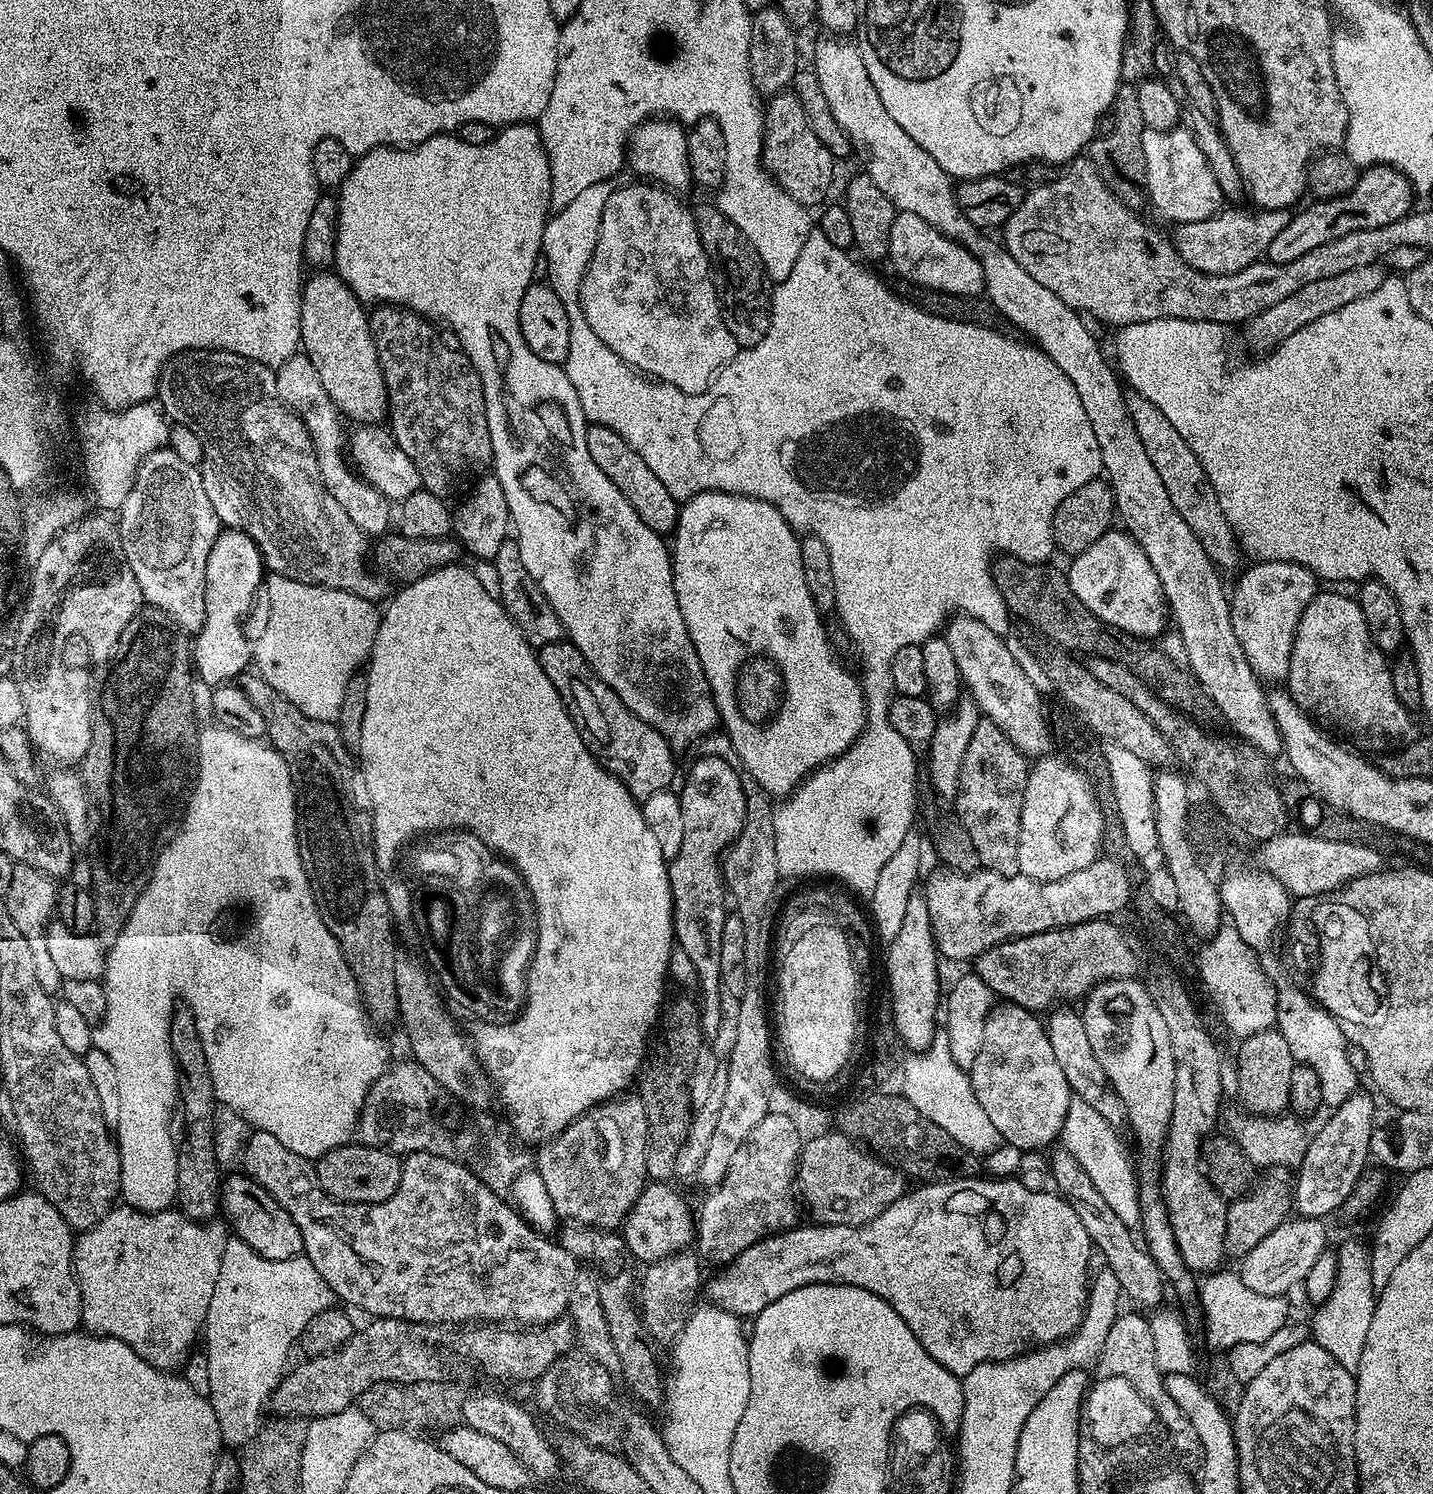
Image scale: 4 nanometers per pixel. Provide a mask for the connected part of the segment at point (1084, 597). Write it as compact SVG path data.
M1109 530L1066 568L1070 590L1099 620L1132 638L1156 638L1166 620L1164 587L1150 558L1127 531Z

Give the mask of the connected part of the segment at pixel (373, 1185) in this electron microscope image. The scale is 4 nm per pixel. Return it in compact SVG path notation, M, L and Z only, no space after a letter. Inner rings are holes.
M349 1142L321 1156L315 1161L314 1167L321 1190L332 1199L342 1204L377 1204L383 1200L389 1200L394 1190L398 1190L402 1160L397 1153L388 1152L385 1148L371 1148L368 1144Z

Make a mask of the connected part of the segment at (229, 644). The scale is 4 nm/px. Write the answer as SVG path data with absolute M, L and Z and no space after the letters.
M243 530L236 531L220 531L214 546L210 546L210 558L206 558L204 624L191 645L190 660L194 666L196 663L195 675L200 675L201 682L207 686L219 686L231 681L250 664L250 640L244 637L244 628L240 623L256 596L262 561L252 537Z

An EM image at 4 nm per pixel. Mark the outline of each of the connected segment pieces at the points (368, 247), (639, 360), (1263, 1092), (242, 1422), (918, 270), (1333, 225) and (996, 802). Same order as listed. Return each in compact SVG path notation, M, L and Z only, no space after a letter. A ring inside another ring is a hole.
M532 122L509 124L501 127L499 131L493 135L489 144L483 144L482 146L470 146L466 142L462 142L459 135L448 135L449 134L437 134L431 136L429 140L423 140L421 144L414 144L411 146L385 146L383 148L371 148L368 152L363 153L363 155L361 155L359 159L353 163L350 174L340 183L340 187L338 189L338 199L336 202L338 223L335 227L335 271L338 273L340 279L352 289L352 293L355 294L355 296L357 296L357 298L362 302L369 302L368 300L373 300L371 303L376 306L399 306L401 308L407 308L427 318L429 321L437 322L436 320L441 320L441 322L445 324L443 327L452 331L457 335L458 339L460 339L460 347L464 355L467 356L469 362L478 370L480 381L482 382L484 401L488 404L486 406L486 422L488 423L488 429L490 430L490 442L492 443L491 467L494 469L494 475L496 476L498 482L501 483L502 490L505 491L506 506L508 507L510 524L514 529L514 532L516 528L514 539L516 545L518 546L518 550L520 551L522 566L526 566L526 570L530 574L530 578L540 587L542 594L554 610L554 614L556 614L562 622L567 639L586 658L589 668L596 673L597 678L602 682L606 682L606 686L613 688L618 694L618 698L622 698L624 705L626 705L626 707L628 707L635 716L642 718L646 723L652 725L654 728L657 728L660 732L663 732L673 745L679 746L679 744L688 744L691 740L696 740L699 736L706 735L712 727L717 727L718 713L716 710L716 702L712 699L712 693L709 689L708 681L704 678L704 672L700 668L700 663L696 657L696 651L690 642L690 634L686 630L686 622L682 618L682 610L678 606L678 594L674 594L674 582L672 581L672 557L670 555L669 545L666 543L665 537L661 535L661 533L650 530L650 526L646 526L646 522L642 522L642 518L638 518L638 514L634 514L634 506L630 506L630 502L626 502L626 498L622 498L622 490L618 490L618 486L614 486L614 482L610 482L610 478L606 478L606 474L602 474L602 470L598 470L598 466L594 466L594 458L590 458L590 450L586 450L586 434L588 433L589 425L586 423L584 411L578 402L578 394L574 390L574 386L570 382L567 372L565 372L563 367L559 364L542 362L542 358L538 358L538 354L534 354L534 350L530 350L530 346L526 346L526 342L522 338L520 323L518 322L518 306L522 306L522 294L526 294L526 290L532 285L532 283L534 283L532 271L536 268L536 260L538 264L538 261L541 259L542 245L544 243L544 225L547 224L550 219L552 179L550 178L550 162L548 161L548 155L544 149L544 143L540 140L540 129Z
M648 182L638 183L642 184L628 184L625 188L613 187L610 198L606 198L606 206L602 210L598 242L594 246L594 254L590 258L588 269L584 271L580 286L580 305L584 311L586 322L590 322L590 326L600 336L600 340L606 342L633 369L652 378L663 378L667 383L673 384L675 388L681 388L683 392L689 392L696 396L699 392L707 392L712 387L721 370L736 356L738 345L735 338L730 334L730 330L724 325L716 286L712 283L712 270L708 267L708 255L700 241L700 231L696 229L695 215L691 211L687 212L672 197L675 195L671 191L660 186L653 186Z
M1280 1030L1256 1032L1243 1037L1239 1044L1240 1069L1236 1072L1236 1084L1244 1099L1243 1107L1258 1116L1279 1117L1289 1107L1290 1074L1294 1074L1298 1063L1291 1045Z
M237 1236L225 1239L222 1262L219 1263L218 1280L210 1300L210 1310L204 1327L207 1362L207 1397L218 1418L221 1443L225 1446L244 1446L253 1443L262 1426L262 1406L276 1390L291 1348L297 1343L306 1322L314 1316L312 1308L304 1304L304 1296L292 1288L292 1280L280 1280L276 1272L284 1268L284 1260L262 1258L256 1251Z
M897 211L894 226L890 226L887 259L892 260L898 275L936 292L949 292L952 296L980 296L985 291L980 259L956 240L943 236L937 228L930 226L930 222L922 222L920 214Z
M1383 162L1365 167L1361 172L1364 173L1357 178L1356 185L1349 192L1344 190L1339 194L1320 198L1317 204L1310 205L1305 212L1299 213L1297 211L1286 226L1286 230L1282 234L1278 234L1278 238L1274 238L1274 242L1270 242L1266 253L1267 259L1273 264L1294 262L1294 258L1302 258L1302 254L1310 254L1310 250L1314 250L1314 246L1322 246L1326 242L1334 242L1334 238L1342 238L1342 234L1350 234L1354 230L1366 230L1374 226L1386 226L1390 222L1407 216L1409 212L1413 211L1412 196L1414 197L1414 189L1412 181L1403 172L1391 164Z
M982 718L964 758L963 769L965 772L958 789L956 814L972 837L979 860L984 858L984 848L980 848L980 844L1000 844L1000 836L1004 836L1004 832L1012 832L1012 840L1004 840L1004 844L1012 844L1012 860L1018 860L1021 812L1030 771L1027 757L1021 755L1016 744L1010 742L1009 736L996 723ZM968 816L976 816L976 820L966 820Z

